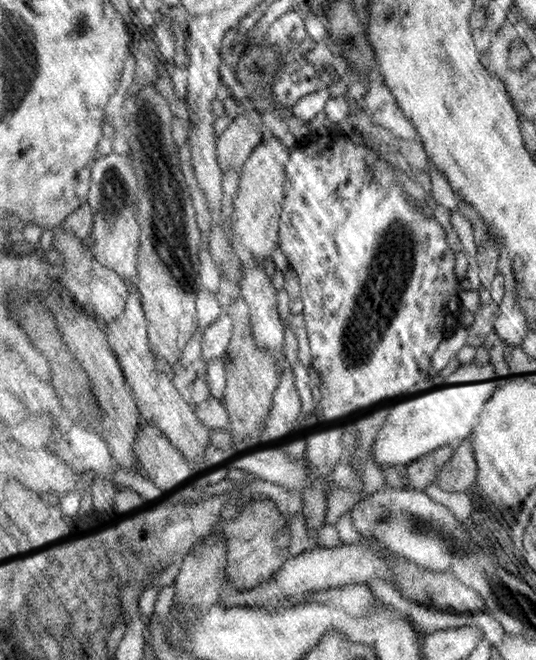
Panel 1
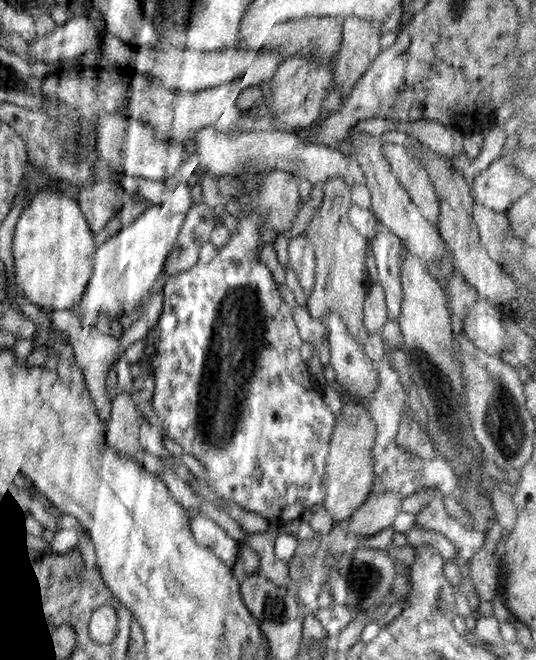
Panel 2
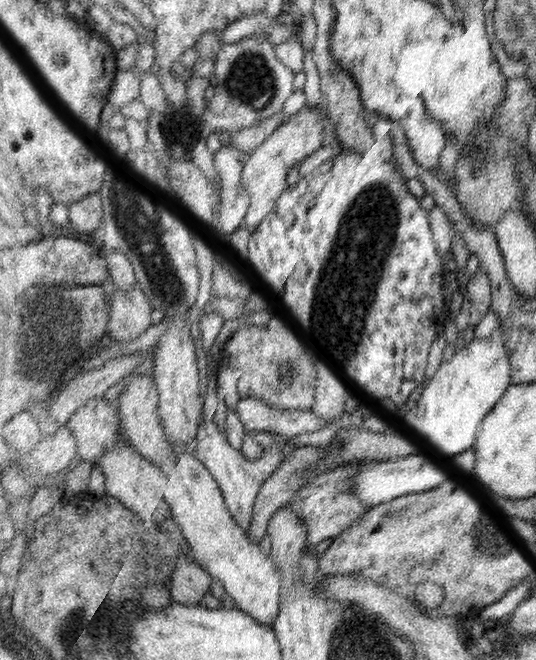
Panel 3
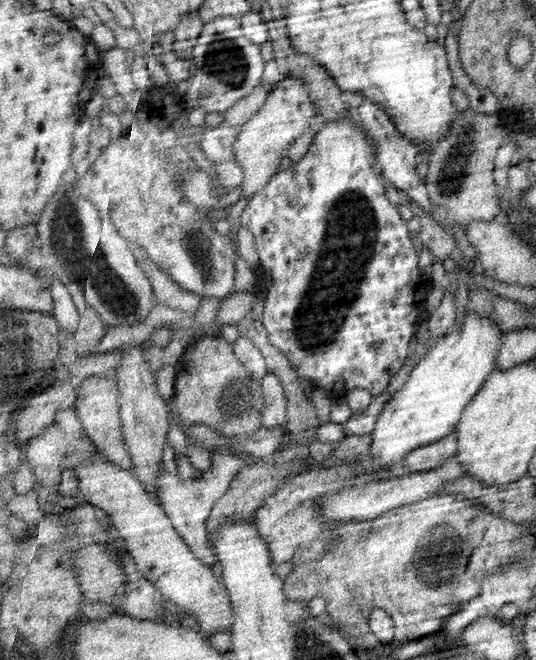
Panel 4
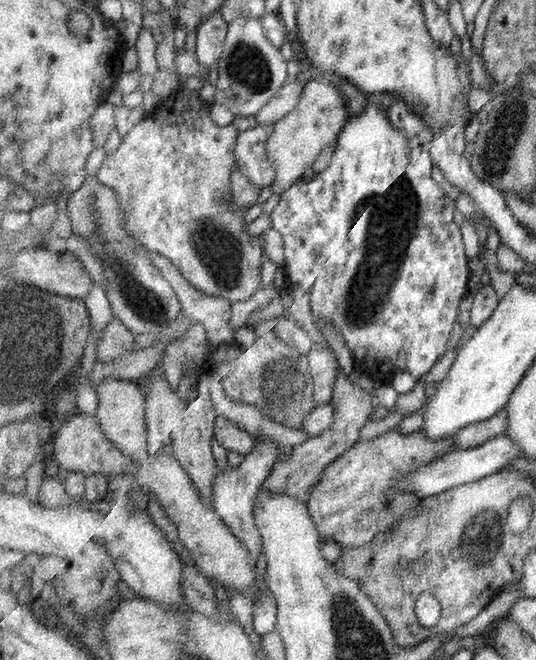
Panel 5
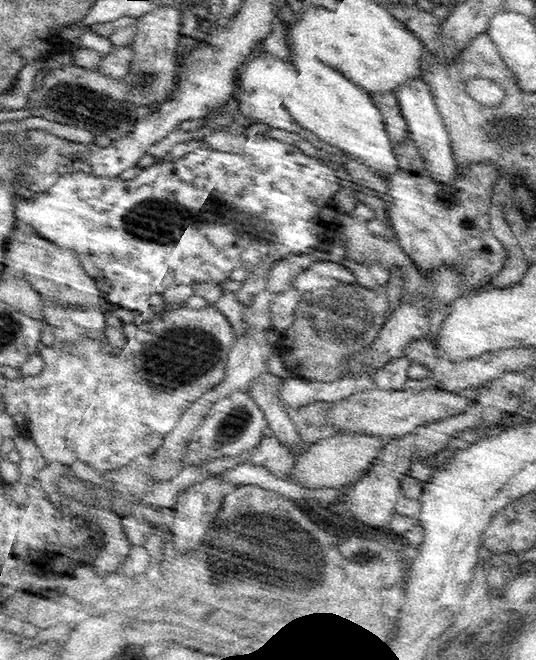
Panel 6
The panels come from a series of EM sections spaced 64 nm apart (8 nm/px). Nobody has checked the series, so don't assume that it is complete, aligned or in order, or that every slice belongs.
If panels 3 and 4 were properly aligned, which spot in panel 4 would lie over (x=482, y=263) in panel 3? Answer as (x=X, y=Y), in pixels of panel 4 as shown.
(x=456, y=268)

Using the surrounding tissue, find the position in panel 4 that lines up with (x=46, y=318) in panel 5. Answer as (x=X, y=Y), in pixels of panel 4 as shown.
(x=18, y=335)

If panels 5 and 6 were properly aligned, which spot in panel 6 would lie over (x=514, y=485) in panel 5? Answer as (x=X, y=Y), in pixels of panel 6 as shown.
(x=452, y=94)

